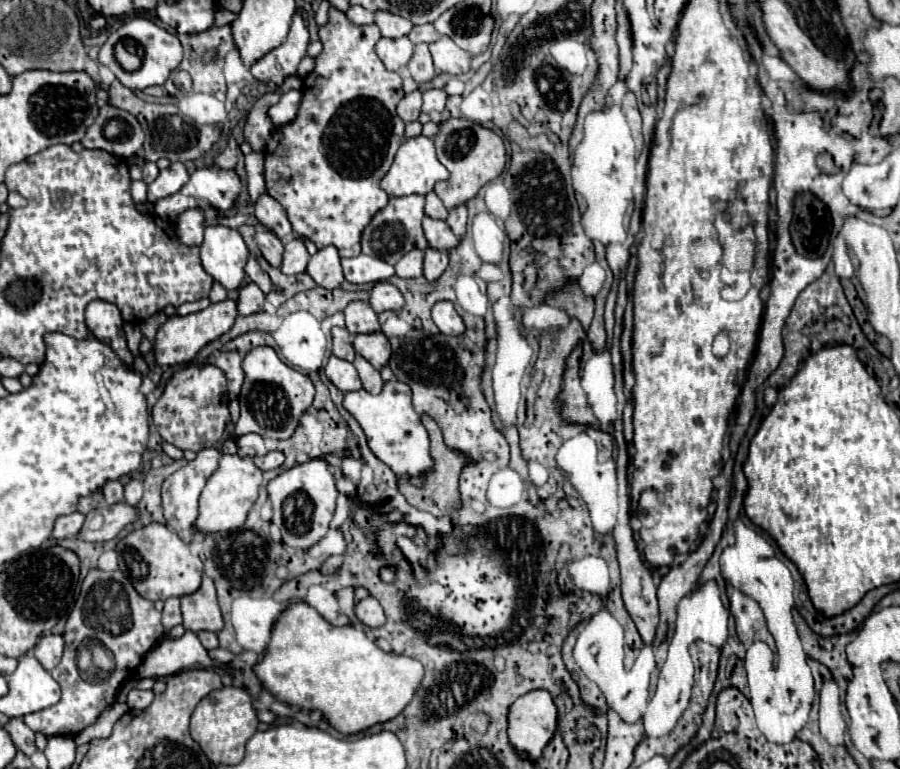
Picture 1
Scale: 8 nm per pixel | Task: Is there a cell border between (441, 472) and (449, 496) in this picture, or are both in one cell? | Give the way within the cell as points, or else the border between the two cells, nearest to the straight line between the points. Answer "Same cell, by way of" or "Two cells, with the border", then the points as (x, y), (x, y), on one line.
Same cell, by way of (450, 483)

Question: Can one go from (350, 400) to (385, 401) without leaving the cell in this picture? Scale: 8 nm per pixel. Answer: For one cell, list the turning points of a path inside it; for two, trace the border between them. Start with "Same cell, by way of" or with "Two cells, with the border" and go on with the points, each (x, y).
Same cell, by way of (366, 410)

